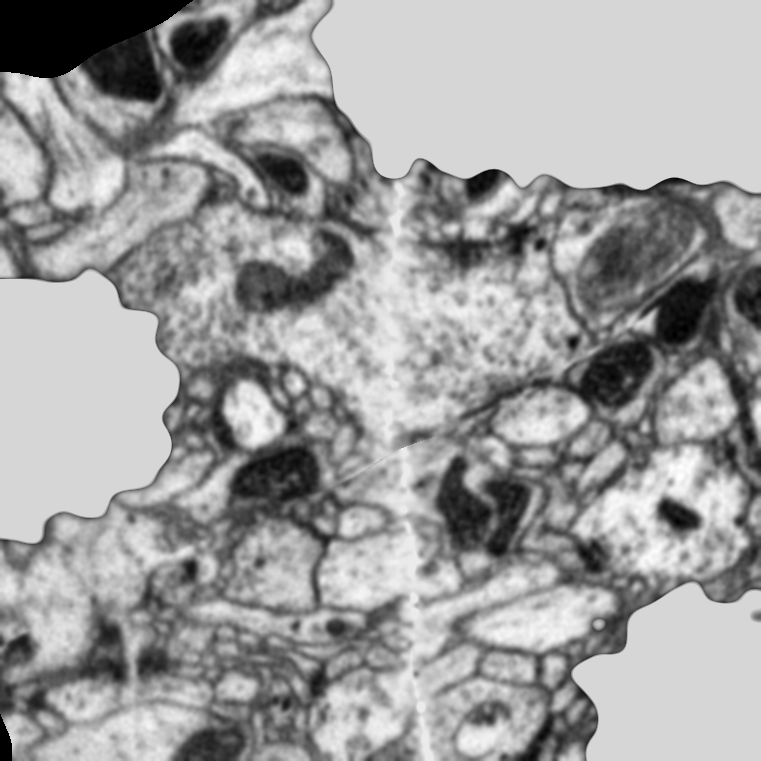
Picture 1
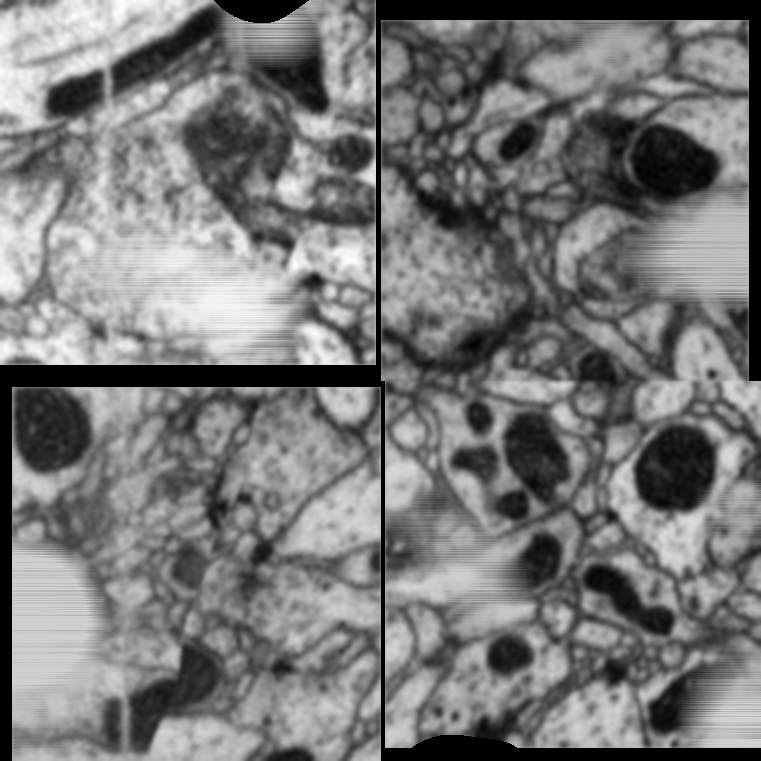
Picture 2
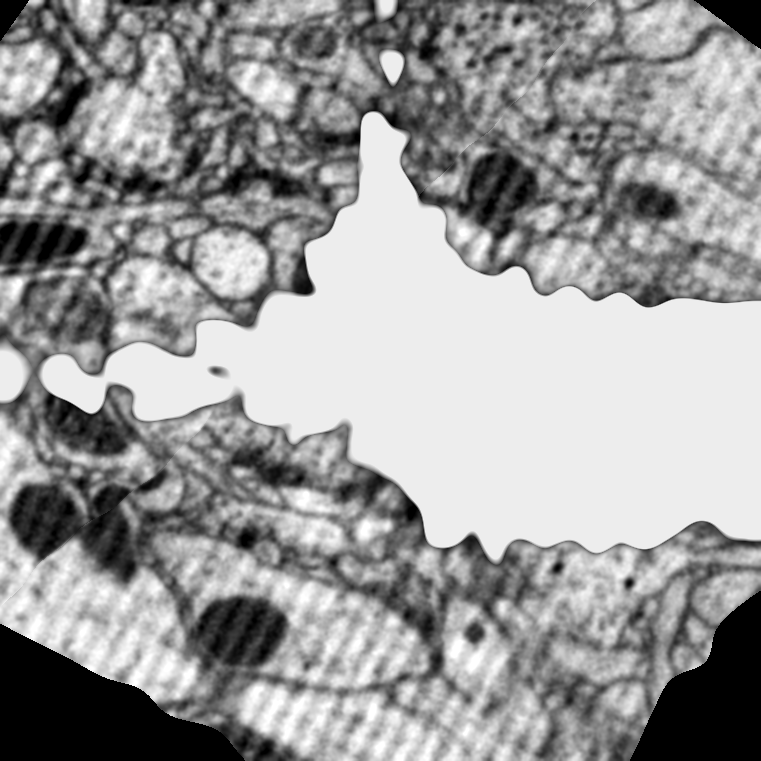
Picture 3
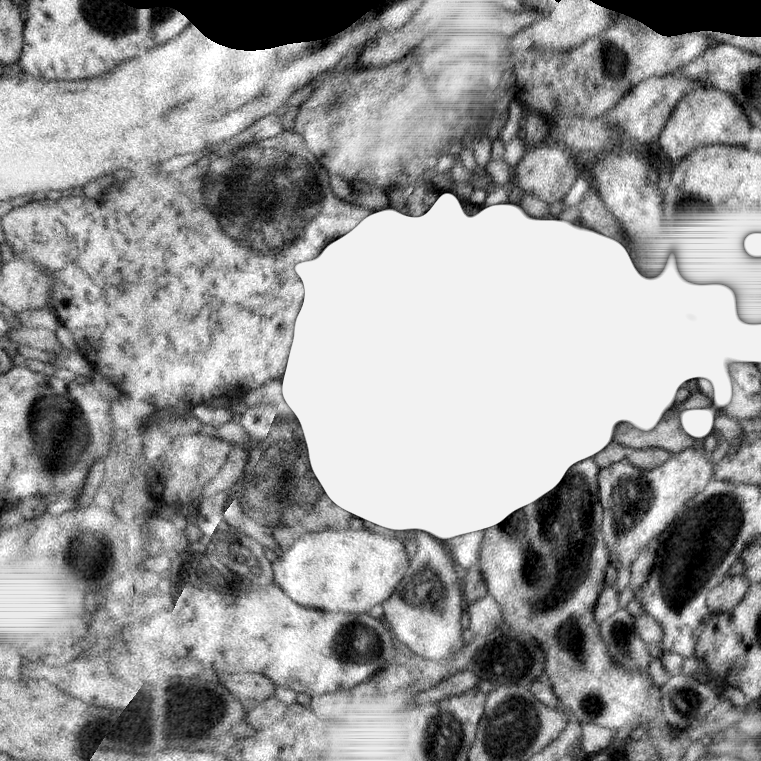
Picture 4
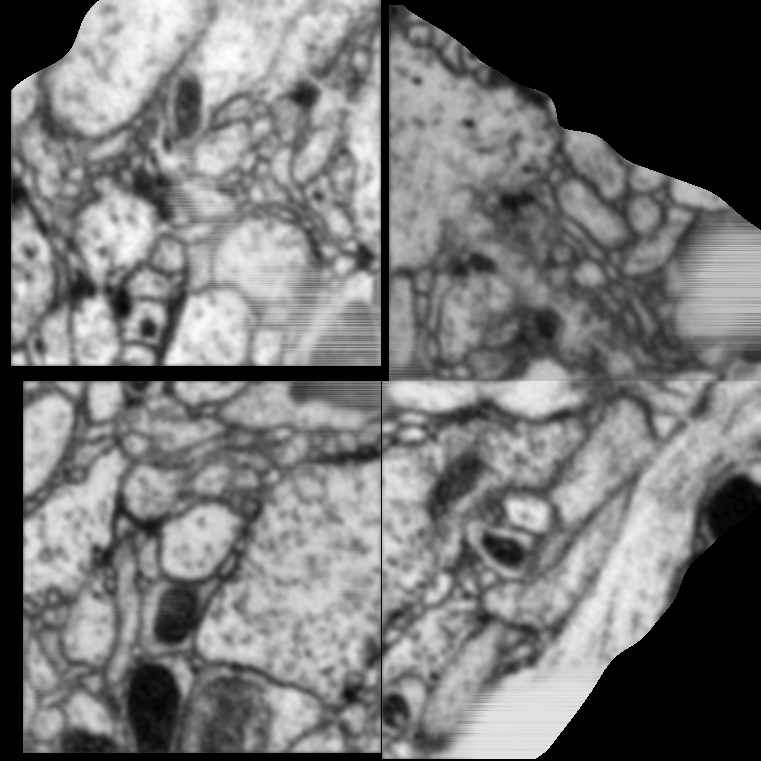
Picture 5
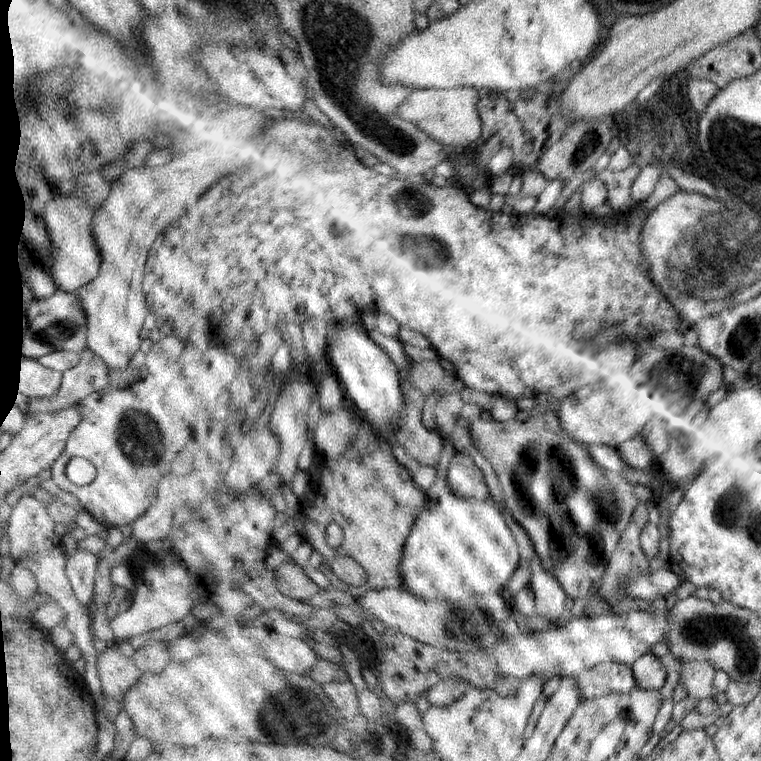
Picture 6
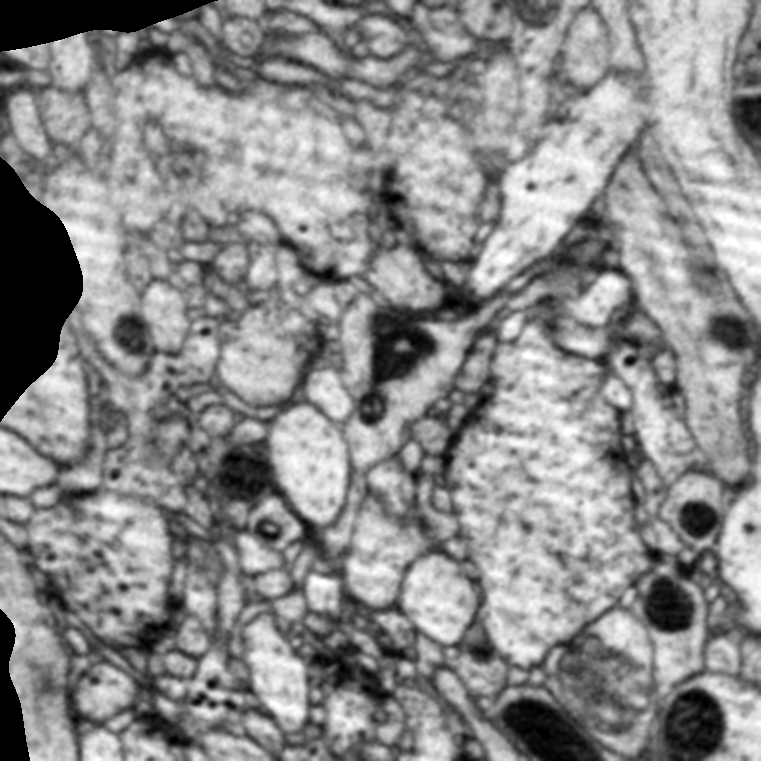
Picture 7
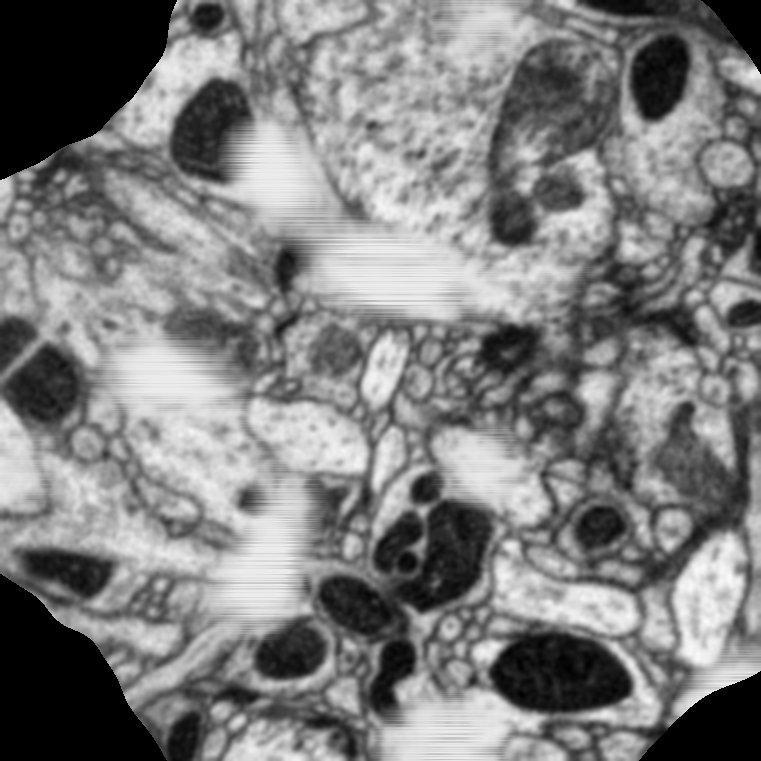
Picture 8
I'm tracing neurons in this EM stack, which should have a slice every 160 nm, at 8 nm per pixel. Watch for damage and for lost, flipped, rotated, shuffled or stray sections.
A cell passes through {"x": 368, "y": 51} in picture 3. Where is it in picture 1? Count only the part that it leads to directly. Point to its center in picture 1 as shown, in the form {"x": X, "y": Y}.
{"x": 521, "y": 669}

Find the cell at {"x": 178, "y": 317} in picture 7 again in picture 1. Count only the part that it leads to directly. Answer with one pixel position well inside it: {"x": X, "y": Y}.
{"x": 234, "y": 687}

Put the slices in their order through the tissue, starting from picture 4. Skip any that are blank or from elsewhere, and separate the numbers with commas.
4, 8, 2, 6, 1, 5, 7, 3

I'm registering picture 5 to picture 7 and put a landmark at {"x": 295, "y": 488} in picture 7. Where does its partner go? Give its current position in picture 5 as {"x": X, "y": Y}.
{"x": 170, "y": 360}

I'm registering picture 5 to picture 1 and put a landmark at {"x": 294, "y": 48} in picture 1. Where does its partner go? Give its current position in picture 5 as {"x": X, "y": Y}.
{"x": 597, "y": 666}

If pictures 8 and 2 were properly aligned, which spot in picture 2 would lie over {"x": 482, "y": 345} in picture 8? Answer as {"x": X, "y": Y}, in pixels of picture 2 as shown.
{"x": 414, "y": 322}

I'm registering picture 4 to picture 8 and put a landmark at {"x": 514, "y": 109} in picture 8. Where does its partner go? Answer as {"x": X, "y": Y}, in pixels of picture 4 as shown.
{"x": 245, "y": 238}

